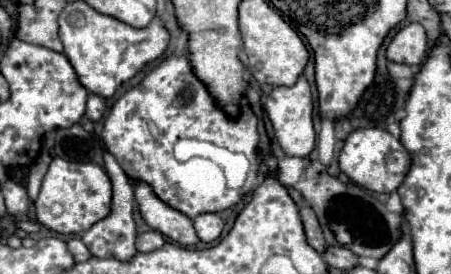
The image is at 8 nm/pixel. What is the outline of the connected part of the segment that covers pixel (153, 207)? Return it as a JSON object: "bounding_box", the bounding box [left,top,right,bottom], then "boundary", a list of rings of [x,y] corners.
{"bounding_box":[129,179,199,245],"boundary":[[[129,179],[129,183],[133,187],[141,217],[149,227],[161,231],[165,237],[177,241],[179,245],[195,245],[199,241],[193,221],[187,215],[177,209],[171,209],[165,201],[161,201],[147,183],[133,179]]]}

